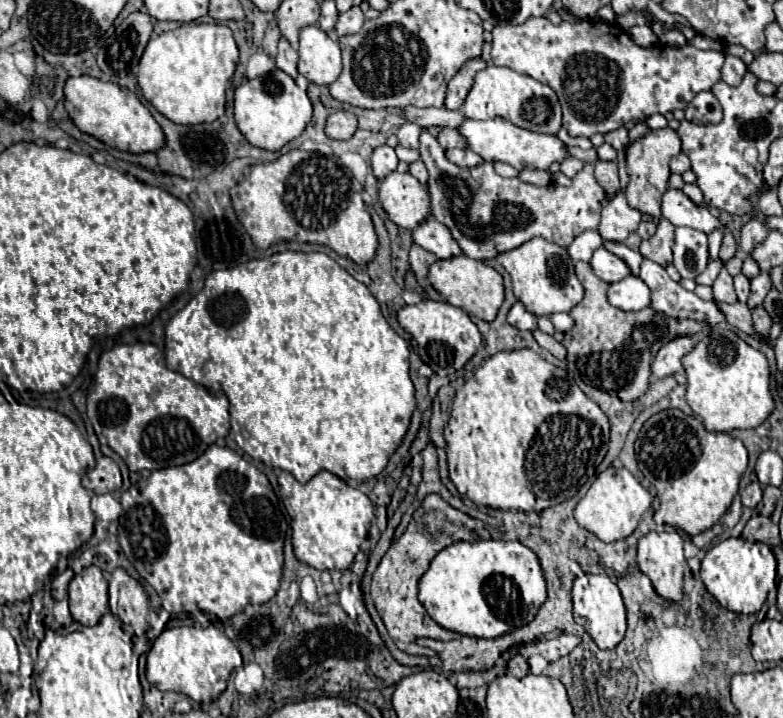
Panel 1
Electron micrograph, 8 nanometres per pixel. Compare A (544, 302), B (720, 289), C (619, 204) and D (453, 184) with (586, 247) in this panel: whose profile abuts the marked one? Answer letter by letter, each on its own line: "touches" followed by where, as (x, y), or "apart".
A: touches (570, 255)
B: apart
C: touches (599, 235)
D: touches (581, 233)

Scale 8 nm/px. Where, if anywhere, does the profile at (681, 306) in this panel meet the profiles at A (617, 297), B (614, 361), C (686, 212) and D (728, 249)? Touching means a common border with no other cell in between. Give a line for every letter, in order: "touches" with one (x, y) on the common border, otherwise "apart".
A: touches (647, 288)
B: touches (679, 318)
C: apart
D: apart

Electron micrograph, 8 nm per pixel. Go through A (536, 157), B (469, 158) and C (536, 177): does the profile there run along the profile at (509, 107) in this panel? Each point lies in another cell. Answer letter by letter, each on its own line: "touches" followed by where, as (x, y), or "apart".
A: touches (512, 123)
B: apart
C: apart

